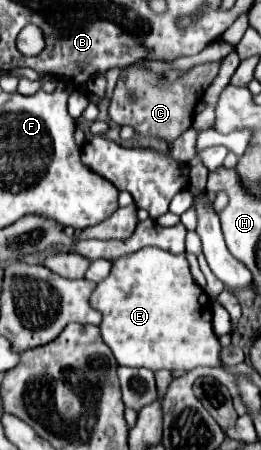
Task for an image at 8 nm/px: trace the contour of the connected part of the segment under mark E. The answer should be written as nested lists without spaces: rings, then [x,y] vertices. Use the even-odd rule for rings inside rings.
[[[142,248],[134,254],[112,262],[112,272],[104,278],[90,296],[90,306],[102,312],[102,340],[114,352],[120,366],[188,372],[198,366],[224,368],[220,360],[220,342],[212,330],[212,306],[208,294],[196,284],[190,274],[186,254],[170,254],[160,248]]]

